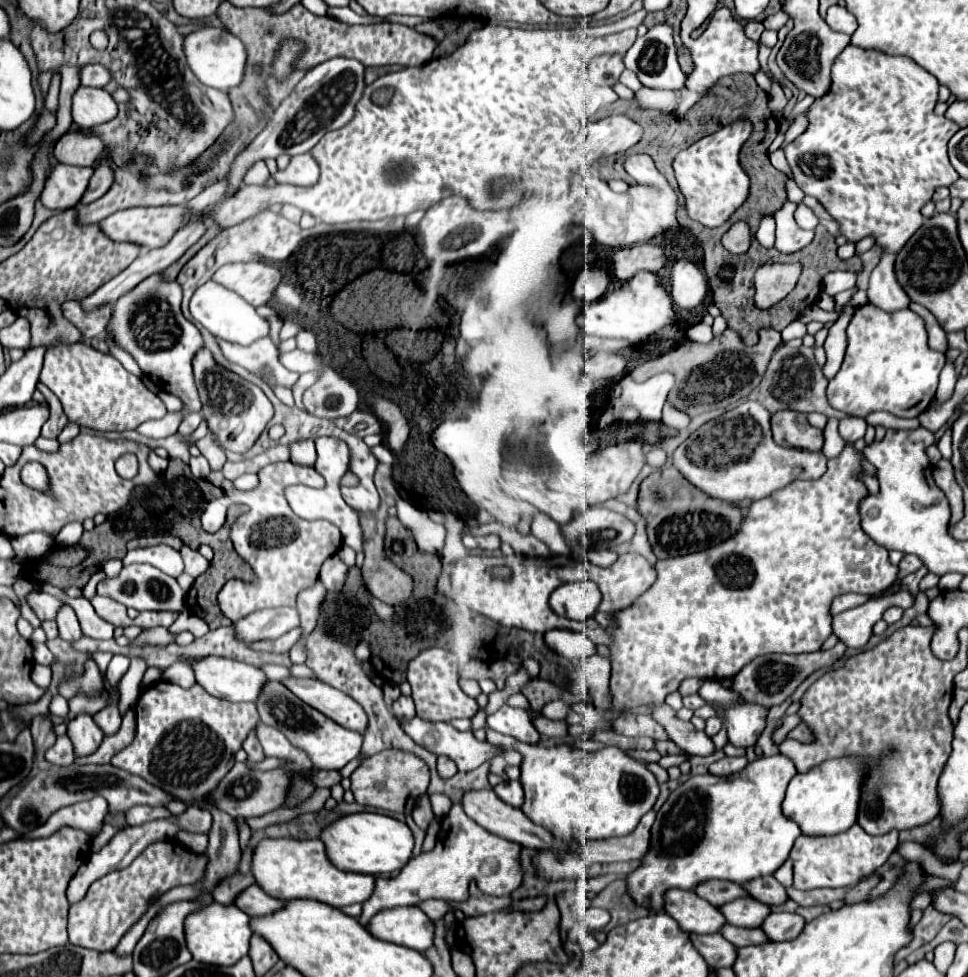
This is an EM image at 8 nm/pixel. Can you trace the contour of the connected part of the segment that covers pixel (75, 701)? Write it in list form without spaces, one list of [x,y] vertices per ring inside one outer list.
[[[103,693],[99,699],[89,699],[89,697],[83,697],[83,695],[77,695],[69,701],[69,713],[67,713],[67,721],[71,721],[73,717],[77,717],[77,713],[89,713],[89,715],[95,715],[97,711],[101,711],[107,703],[107,693]]]

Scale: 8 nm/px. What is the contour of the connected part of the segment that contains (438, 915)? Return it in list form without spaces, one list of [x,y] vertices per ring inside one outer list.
[[[433,899],[433,901],[423,901],[419,909],[421,909],[427,917],[431,917],[431,919],[435,921],[435,919],[443,919],[445,913],[447,913],[451,907],[449,907],[445,901],[437,901],[437,899]]]

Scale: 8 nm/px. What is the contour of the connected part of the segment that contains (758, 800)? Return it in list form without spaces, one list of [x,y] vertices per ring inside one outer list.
[[[777,753],[747,763],[747,767],[733,773],[733,777],[717,777],[711,773],[689,775],[687,781],[671,791],[663,807],[657,811],[657,821],[651,829],[651,849],[647,851],[643,865],[627,877],[629,895],[641,905],[661,911],[663,895],[669,887],[695,889],[695,885],[709,879],[727,879],[741,885],[757,877],[773,875],[785,863],[795,839],[801,835],[799,825],[787,819],[781,811],[785,787],[795,773],[795,763]]]

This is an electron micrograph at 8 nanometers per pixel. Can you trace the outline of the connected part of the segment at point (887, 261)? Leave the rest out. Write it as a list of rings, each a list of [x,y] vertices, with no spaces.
[[[883,253],[881,263],[871,273],[871,281],[867,289],[869,303],[889,313],[905,309],[909,305],[907,293],[899,287],[895,279],[893,263],[895,263],[895,253]]]

